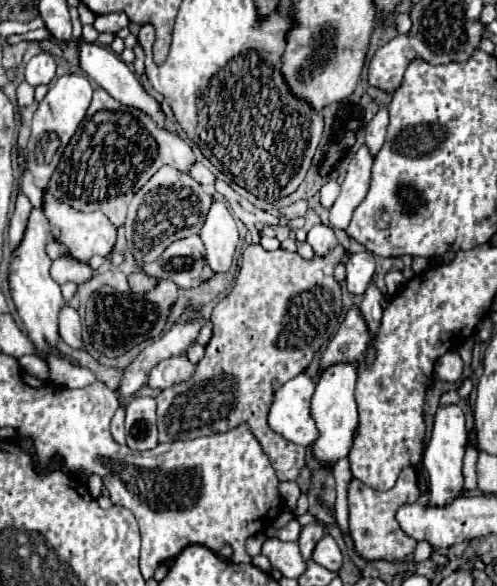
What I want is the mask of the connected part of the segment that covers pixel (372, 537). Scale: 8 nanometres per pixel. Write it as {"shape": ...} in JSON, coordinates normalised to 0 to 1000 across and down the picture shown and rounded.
{"shape":[[[813,797],[805,804],[805,814],[797,821],[797,828],[785,838],[753,838],[748,831],[736,831],[736,824],[728,824],[724,817],[708,817],[700,824],[700,872],[704,882],[700,886],[700,906],[704,916],[712,923],[712,937],[720,944],[720,951],[736,954],[736,957],[781,957],[781,961],[829,961],[833,957],[833,937],[841,927],[833,927],[833,920],[825,920],[825,913],[817,913],[805,899],[801,889],[793,886],[801,865],[817,862],[817,858],[837,858],[845,852],[845,831],[841,831],[841,817],[837,817],[837,804],[833,797]]]}

